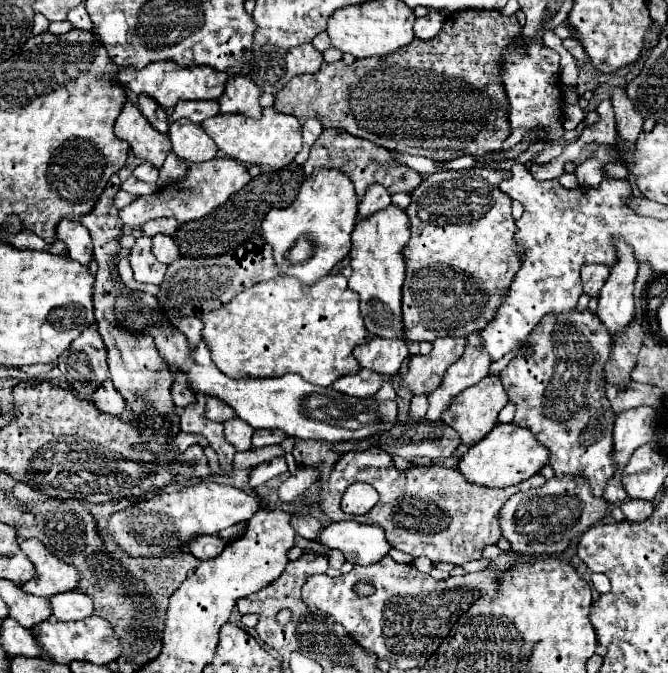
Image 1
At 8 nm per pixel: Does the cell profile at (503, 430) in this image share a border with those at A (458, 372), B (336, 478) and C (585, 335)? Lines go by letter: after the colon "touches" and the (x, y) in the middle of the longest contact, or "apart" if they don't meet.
A: apart
B: touches (489, 486)
C: touches (535, 437)

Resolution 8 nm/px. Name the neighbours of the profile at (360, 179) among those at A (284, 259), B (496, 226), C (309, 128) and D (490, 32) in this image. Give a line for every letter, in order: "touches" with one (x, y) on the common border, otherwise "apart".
A: touches (343, 173)
B: touches (418, 185)
C: touches (318, 137)
D: touches (362, 138)

